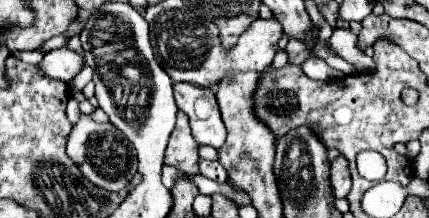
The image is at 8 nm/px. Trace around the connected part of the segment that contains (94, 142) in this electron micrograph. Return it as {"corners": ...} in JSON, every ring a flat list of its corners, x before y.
{"corners":[[88,100,80,102,79,108,84,114,79,116,77,124,73,124,73,130,67,138,67,154,75,160,85,178,95,186,113,192,125,188,137,172,137,154,133,152,133,144,129,144,129,140,125,140,125,136,121,136,121,132,113,128,113,124,97,124,95,120,91,120,91,116,87,114,94,112,97,107]]}

